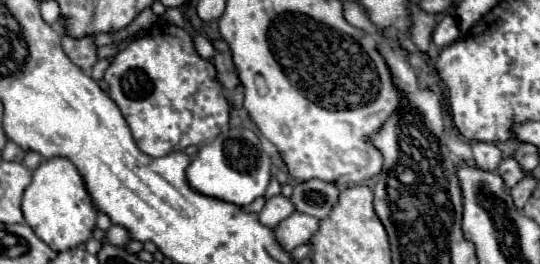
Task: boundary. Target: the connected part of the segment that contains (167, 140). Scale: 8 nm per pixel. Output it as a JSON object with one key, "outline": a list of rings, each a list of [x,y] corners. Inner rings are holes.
{"outline":[[[174,25],[153,26],[130,42],[114,56],[104,80],[138,148],[148,156],[166,156],[192,144],[200,146],[204,140],[216,138],[230,120],[230,106],[216,82],[214,64],[202,60],[192,46],[192,38]],[[172,36],[180,36],[180,40],[172,40]]]}

